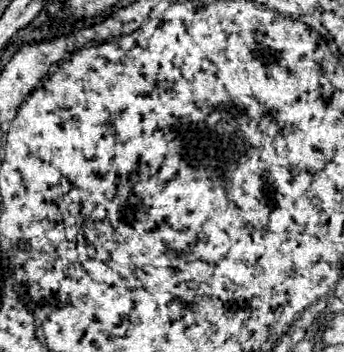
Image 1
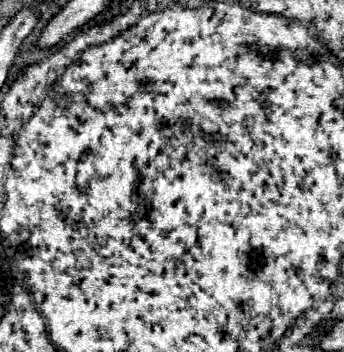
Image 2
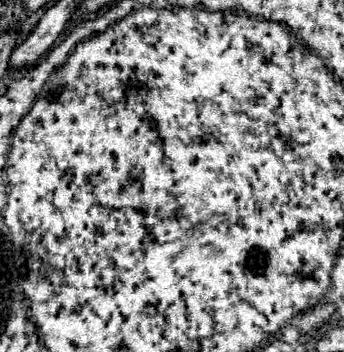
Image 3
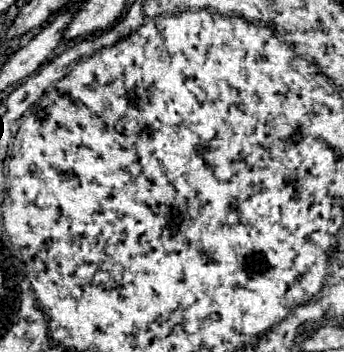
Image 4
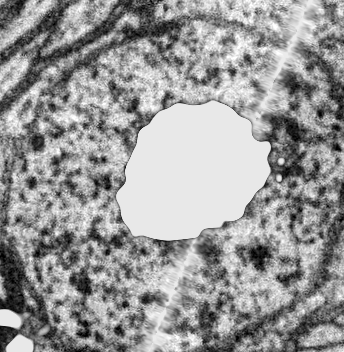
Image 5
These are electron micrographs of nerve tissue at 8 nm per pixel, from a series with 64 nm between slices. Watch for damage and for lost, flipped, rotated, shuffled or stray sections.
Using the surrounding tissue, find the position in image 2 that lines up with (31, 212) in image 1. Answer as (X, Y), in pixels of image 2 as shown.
(32, 213)

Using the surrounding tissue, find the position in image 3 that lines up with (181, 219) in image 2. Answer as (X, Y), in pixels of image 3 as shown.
(181, 214)

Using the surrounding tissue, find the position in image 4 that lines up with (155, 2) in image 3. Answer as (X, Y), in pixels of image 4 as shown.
(158, 8)

